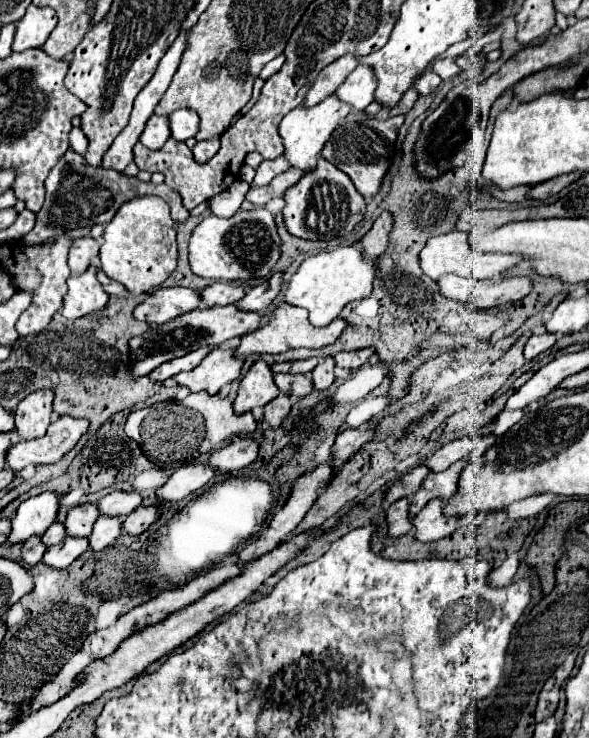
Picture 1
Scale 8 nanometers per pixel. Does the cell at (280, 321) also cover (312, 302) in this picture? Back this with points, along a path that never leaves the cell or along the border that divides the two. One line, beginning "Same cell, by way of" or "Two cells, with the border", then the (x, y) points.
Two cells, with the border (284, 301), (288, 302), (288, 305), (298, 306), (307, 310), (311, 324), (316, 327), (327, 326), (327, 324), (343, 315)

